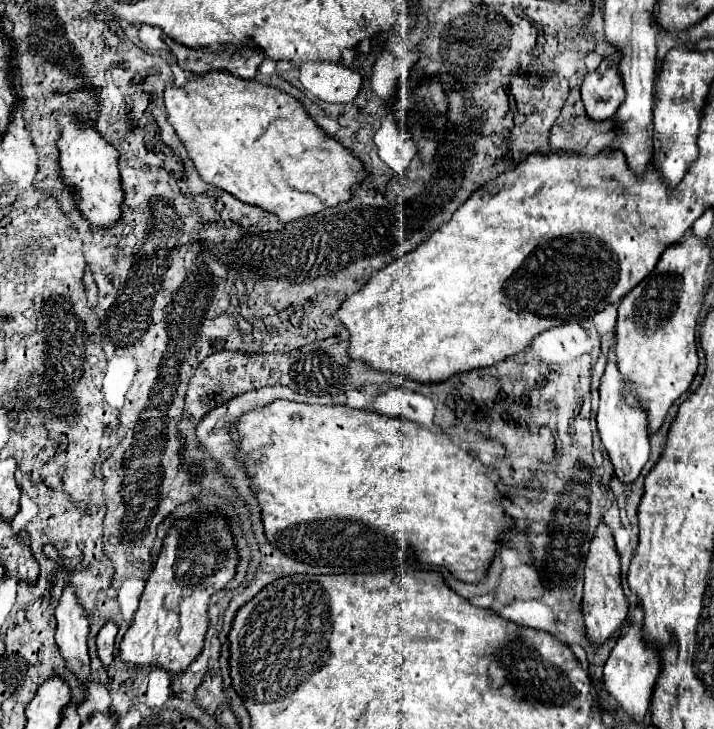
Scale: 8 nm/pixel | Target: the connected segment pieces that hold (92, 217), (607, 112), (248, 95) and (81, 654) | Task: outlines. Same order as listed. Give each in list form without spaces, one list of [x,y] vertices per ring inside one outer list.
[[[60,115],[58,123],[62,127],[62,137],[58,141],[62,181],[74,187],[74,195],[80,211],[92,223],[92,227],[110,227],[120,217],[122,187],[116,163],[116,151],[106,143],[90,125],[78,125],[74,115]]]
[[[620,53],[604,57],[596,71],[588,73],[582,83],[582,101],[586,113],[594,121],[614,117],[618,107],[624,103],[624,83],[618,71]]]
[[[212,71],[192,77],[184,87],[170,83],[164,103],[168,121],[186,145],[202,181],[276,215],[282,223],[350,201],[368,177],[362,161],[326,135],[300,101],[274,87]]]
[[[66,585],[56,607],[56,643],[68,661],[68,667],[80,677],[82,683],[88,683],[90,675],[90,657],[88,657],[88,633],[90,621],[88,615],[78,601],[74,587]]]

